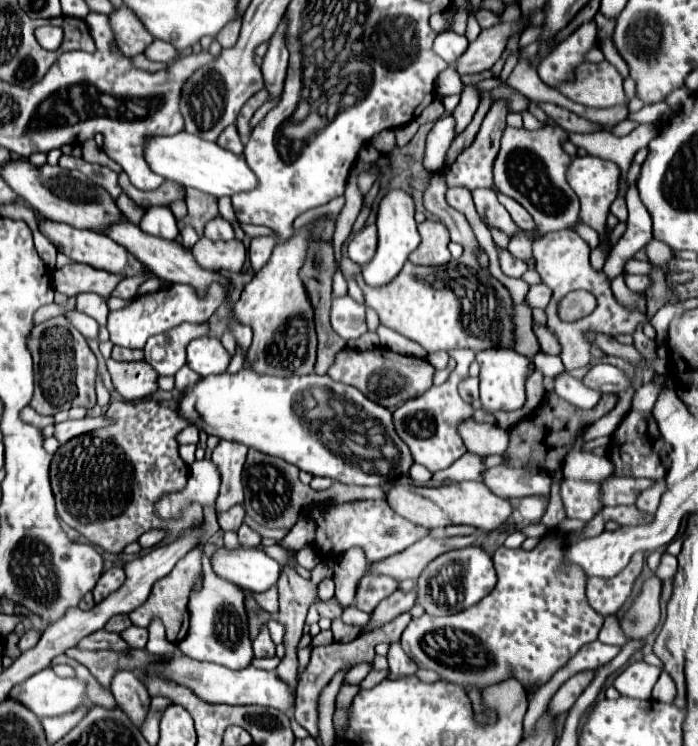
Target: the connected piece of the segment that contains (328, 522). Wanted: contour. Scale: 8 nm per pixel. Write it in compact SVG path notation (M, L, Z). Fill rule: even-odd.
M365 499L365 501L357 501L357 503L343 503L337 507L315 507L311 517L317 523L317 537L313 541L313 549L321 557L329 555L331 551L345 553L347 549L359 545L365 549L369 565L375 563L375 559L385 559L389 555L395 555L395 553L407 549L409 545L417 543L419 539L423 539L429 533L429 529L393 515L393 509L381 499L377 499L377 501Z

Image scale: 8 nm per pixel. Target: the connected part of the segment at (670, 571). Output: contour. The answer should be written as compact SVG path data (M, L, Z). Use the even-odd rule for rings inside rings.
M663 553L663 559L655 573L665 581L665 579L671 579L675 575L675 571L677 571L677 557L671 553Z

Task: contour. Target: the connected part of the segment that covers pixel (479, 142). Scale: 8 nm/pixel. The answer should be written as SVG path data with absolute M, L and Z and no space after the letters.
M503 101L495 103L489 113L485 115L483 123L481 123L481 129L475 137L475 141L457 157L457 161L453 163L451 169L445 171L445 177L447 177L447 185L449 187L457 187L457 185L463 185L467 189L477 189L477 187L489 187L493 189L493 177L491 177L491 169L493 169L493 159L497 157L497 147L499 147L499 141L501 141L501 131L505 129L505 117L507 117L507 105Z

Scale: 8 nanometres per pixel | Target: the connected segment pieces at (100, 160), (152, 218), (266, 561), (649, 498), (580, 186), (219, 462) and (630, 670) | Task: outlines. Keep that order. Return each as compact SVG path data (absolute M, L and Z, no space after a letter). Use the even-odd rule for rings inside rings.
M89 139L89 141L85 141L85 143L81 145L81 149L83 149L83 157L85 157L89 163L107 165L109 169L113 169L113 171L121 173L121 167L119 167L117 163L113 163L113 161L111 161L111 159L105 155L105 151L103 151L103 149L99 149L99 147L95 145L95 139Z
M149 207L139 223L139 227L149 233L157 235L161 239L177 239L179 229L177 229L177 219L171 213L169 207Z
M219 547L211 555L211 567L221 579L227 579L253 593L267 591L277 583L281 573L281 565L265 551L255 547Z
M665 477L653 481L653 485L649 489L645 489L645 493L641 491L641 495L639 495L639 509L647 511L647 513L655 513L657 507L659 507L659 499L665 493L665 489L667 489Z
M593 155L585 157L575 157L569 171L567 171L567 181L573 187L573 191L579 195L581 201L581 223L593 227L599 235L605 233L605 219L609 213L609 205L619 193L619 179L621 179L621 169L617 163L599 159Z
M221 441L213 451L211 459L221 475L221 489L215 499L215 513L223 513L229 507L243 503L241 471L245 463L247 447L233 441Z
M635 661L613 681L613 687L625 697L651 699L651 689L657 683L659 673L659 667L653 667L645 661Z

